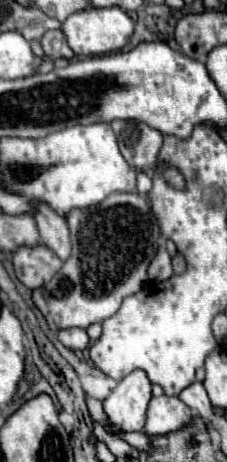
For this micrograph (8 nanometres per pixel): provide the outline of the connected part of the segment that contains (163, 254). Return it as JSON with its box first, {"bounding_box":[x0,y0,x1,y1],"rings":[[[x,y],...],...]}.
{"bounding_box":[148,247,172,281],"rings":[[[162,247],[158,253],[156,253],[156,257],[154,257],[154,261],[150,263],[150,273],[148,273],[148,277],[152,279],[152,281],[166,281],[166,279],[170,279],[172,277],[172,261],[170,261],[170,255],[168,255],[168,251]]]}

